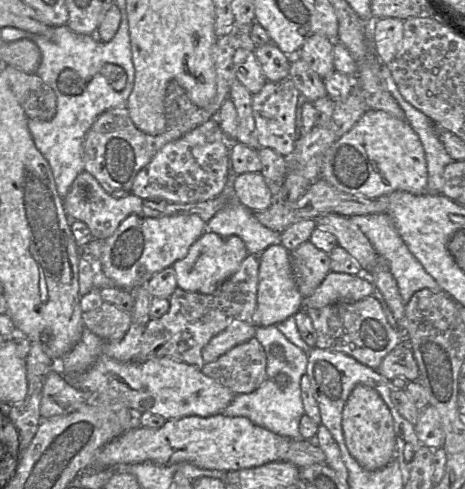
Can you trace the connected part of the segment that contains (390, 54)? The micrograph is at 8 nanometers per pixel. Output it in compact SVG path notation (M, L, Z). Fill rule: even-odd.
M382 17L376 20L374 50L382 63L388 64L395 56L403 38L403 20Z

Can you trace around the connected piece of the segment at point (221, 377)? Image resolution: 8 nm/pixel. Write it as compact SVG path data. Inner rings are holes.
M257 338L238 344L215 361L205 363L202 373L228 387L234 394L256 390L266 379L267 358Z

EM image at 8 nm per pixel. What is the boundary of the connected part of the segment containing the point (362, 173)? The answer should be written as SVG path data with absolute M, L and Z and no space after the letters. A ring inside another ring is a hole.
M368 109L355 125L327 150L320 178L344 193L367 198L395 191L420 195L427 191L428 171L423 145L407 121Z

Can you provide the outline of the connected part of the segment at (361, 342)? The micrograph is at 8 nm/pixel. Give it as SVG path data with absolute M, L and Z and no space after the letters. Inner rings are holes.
M372 295L353 303L340 302L322 308L302 309L312 319L317 347L345 353L373 369L377 369L383 358L404 341L404 333L391 327L380 302Z

